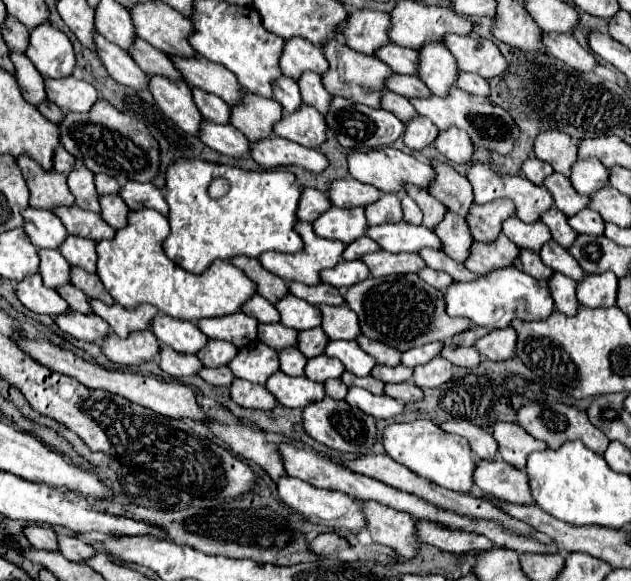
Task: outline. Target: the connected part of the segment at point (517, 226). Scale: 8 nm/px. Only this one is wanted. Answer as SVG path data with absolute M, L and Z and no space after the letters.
M517 216L503 222L503 234L509 240L513 240L519 248L531 250L531 252L539 252L541 246L551 240L551 232L543 222L525 224Z

